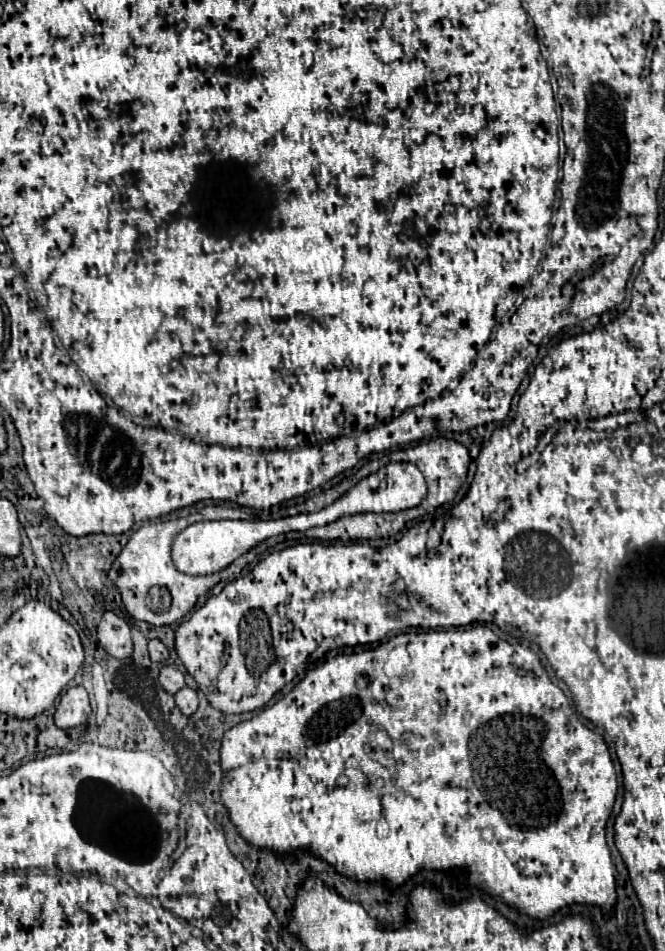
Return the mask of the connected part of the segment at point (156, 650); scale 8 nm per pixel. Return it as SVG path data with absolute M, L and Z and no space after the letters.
M151 640L149 642L149 656L153 662L165 662L169 658L169 650L161 640Z

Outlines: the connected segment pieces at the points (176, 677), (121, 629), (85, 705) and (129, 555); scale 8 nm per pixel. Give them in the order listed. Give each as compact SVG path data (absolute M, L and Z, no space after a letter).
M163 666L159 682L169 694L177 694L185 686L185 676L175 666Z
M105 612L97 626L99 644L115 658L129 658L133 652L129 624L113 612Z
M71 686L57 706L55 724L63 730L83 726L89 714L91 714L91 704L89 704L87 690L83 686Z
M189 518L157 520L141 526L133 532L127 546L121 550L109 570L109 578L121 592L127 612L135 620L149 622L153 626L171 625L193 610L193 604L205 596L221 578L219 574L209 576L187 576L179 572L171 562L171 542L189 524Z

